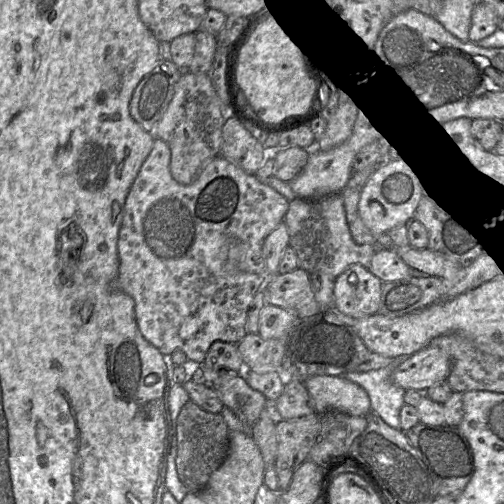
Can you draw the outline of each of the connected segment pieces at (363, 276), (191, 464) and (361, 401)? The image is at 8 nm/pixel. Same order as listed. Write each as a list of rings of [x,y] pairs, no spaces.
[[[353,264],[336,278],[334,309],[360,318],[379,312],[383,282],[369,268]]]
[[[191,400],[182,407],[175,427],[176,465],[187,494],[202,490],[212,473],[222,465],[229,452],[229,434],[230,430],[220,413],[205,411]]]
[[[316,375],[306,379],[304,385],[318,415],[337,410],[353,416],[367,416],[372,411],[365,389],[343,376]]]

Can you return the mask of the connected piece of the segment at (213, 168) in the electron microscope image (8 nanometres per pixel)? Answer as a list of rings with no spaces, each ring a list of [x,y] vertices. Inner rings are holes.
[[[156,138],[153,148],[142,164],[125,200],[124,214],[117,241],[119,268],[115,286],[118,290],[126,293],[134,300],[137,326],[146,341],[157,348],[163,355],[171,355],[174,351],[181,350],[186,354],[189,365],[202,365],[208,349],[213,342],[223,341],[238,344],[248,333],[247,313],[249,304],[254,295],[262,290],[267,282],[263,243],[265,238],[283,221],[290,201],[267,184],[259,181],[255,174],[246,172],[221,155],[207,162],[198,177],[189,185],[182,184],[172,177],[170,160],[171,150],[169,145],[166,141]],[[231,236],[237,237],[241,242],[245,261],[244,270],[228,272],[225,269],[225,260],[229,251],[228,238]]]

